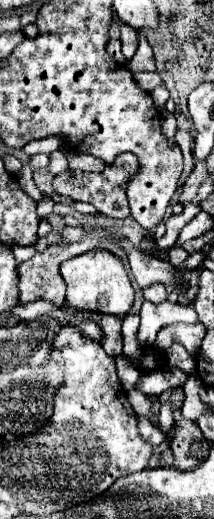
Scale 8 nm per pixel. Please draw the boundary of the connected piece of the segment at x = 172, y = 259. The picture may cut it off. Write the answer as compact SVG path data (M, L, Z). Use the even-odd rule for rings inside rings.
M174 246L174 248L168 252L168 262L170 262L174 268L178 268L186 258L188 258L188 252L186 252L184 248L180 248L180 246Z

